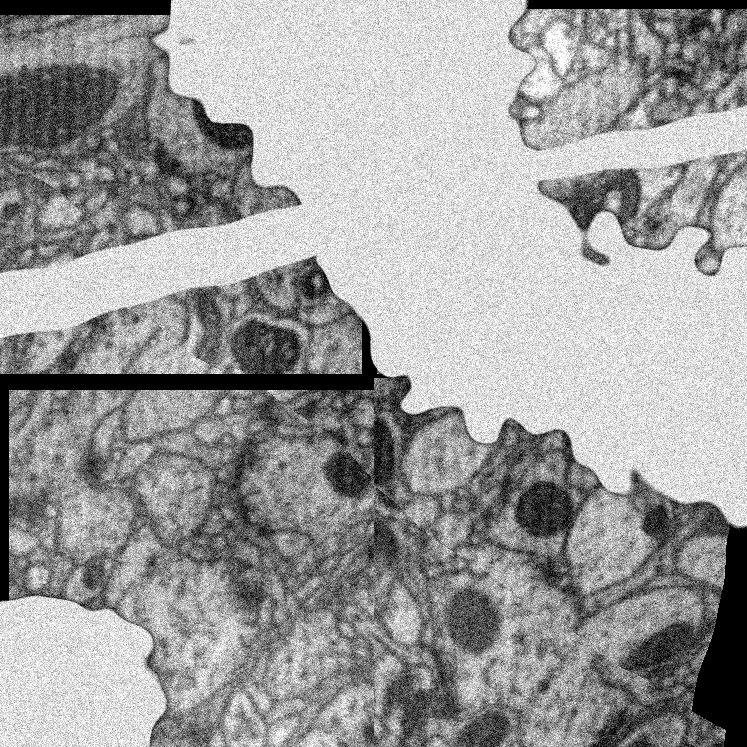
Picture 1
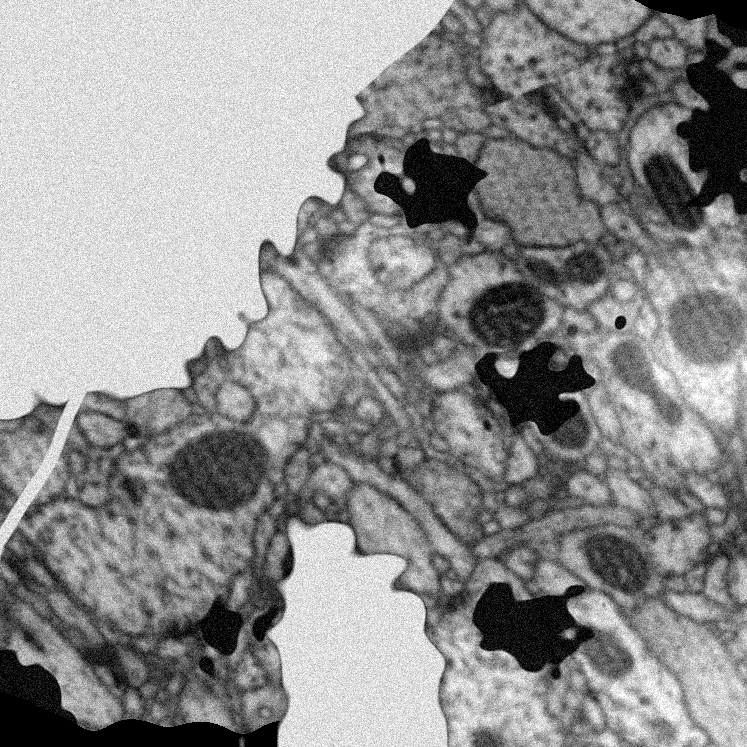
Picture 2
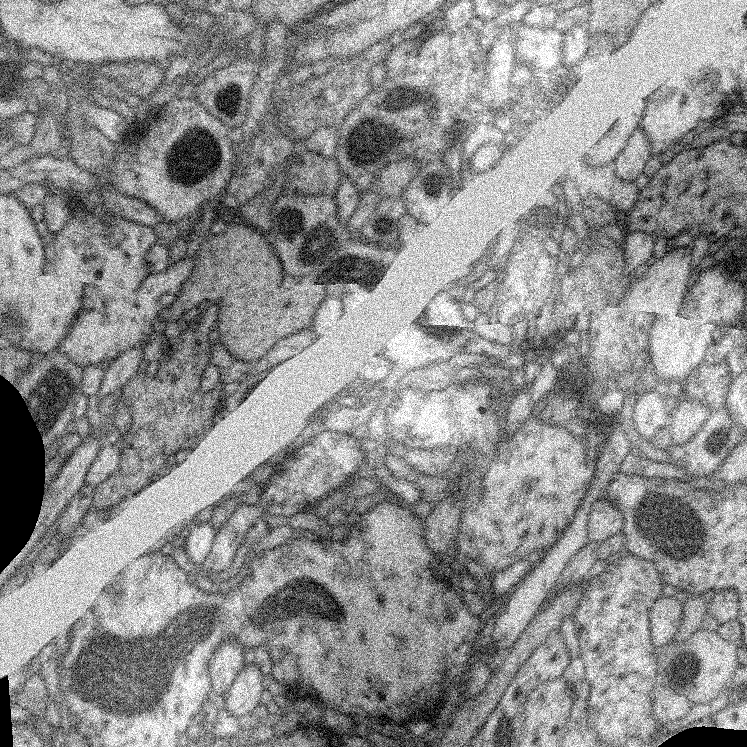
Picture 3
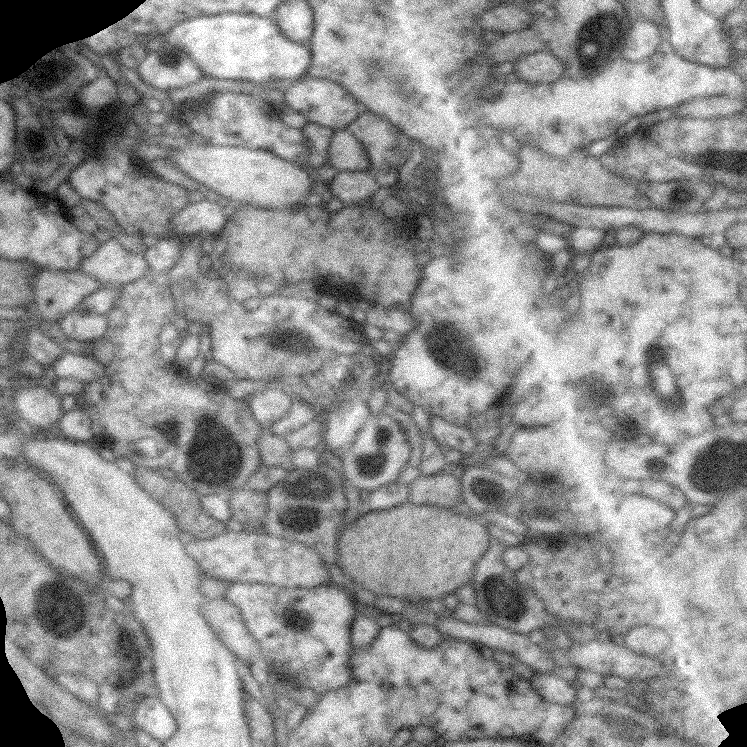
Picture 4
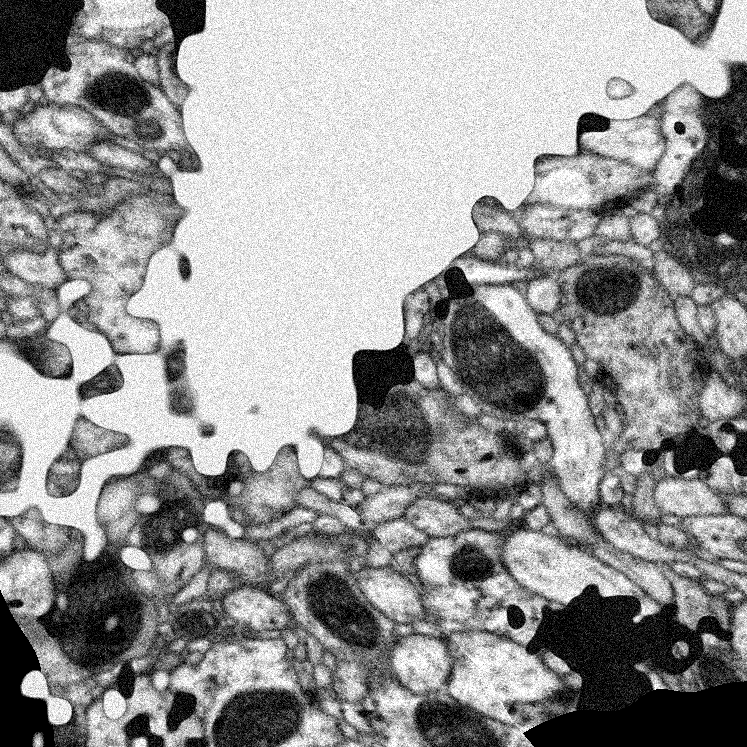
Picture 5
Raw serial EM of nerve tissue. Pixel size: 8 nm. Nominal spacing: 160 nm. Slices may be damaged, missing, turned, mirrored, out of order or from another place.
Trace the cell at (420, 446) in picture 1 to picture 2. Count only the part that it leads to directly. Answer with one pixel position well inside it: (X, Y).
(388, 537)

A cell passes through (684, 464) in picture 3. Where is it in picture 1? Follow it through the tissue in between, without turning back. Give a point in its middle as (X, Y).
(535, 519)

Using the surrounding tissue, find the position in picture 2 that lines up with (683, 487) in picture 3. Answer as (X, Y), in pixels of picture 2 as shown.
(261, 500)

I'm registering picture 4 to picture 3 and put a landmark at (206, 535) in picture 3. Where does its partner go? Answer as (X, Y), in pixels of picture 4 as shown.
(643, 509)

